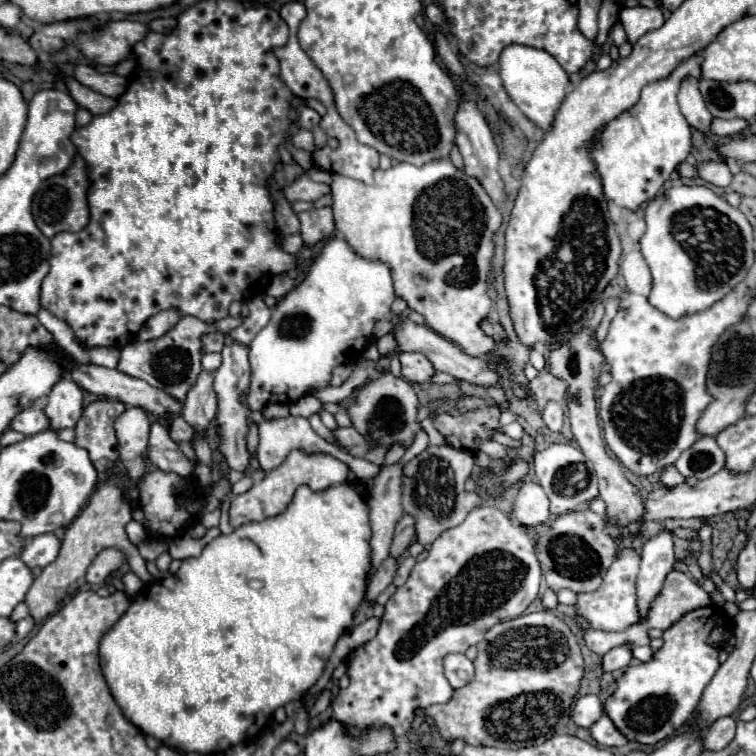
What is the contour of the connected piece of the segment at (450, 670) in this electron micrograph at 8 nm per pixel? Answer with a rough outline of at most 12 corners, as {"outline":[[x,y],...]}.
{"outline":[[446,654],[444,674],[452,688],[474,678],[466,654]]}

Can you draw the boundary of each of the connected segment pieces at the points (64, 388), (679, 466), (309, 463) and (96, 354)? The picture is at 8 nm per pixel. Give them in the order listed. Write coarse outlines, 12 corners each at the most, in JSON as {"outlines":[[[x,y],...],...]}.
{"outlines":[[[62,378],[44,412],[52,430],[74,428],[82,390]],[[704,436],[674,466],[704,480],[724,468],[724,452]],[[290,452],[230,502],[230,526],[278,516],[298,486],[346,482],[332,456]],[[88,348],[92,364],[116,368],[118,348]]]}

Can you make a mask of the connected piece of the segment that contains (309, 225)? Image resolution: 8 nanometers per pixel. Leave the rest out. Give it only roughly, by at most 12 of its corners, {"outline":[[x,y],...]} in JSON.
{"outline":[[330,206],[300,212],[302,238],[314,246],[334,232]]}

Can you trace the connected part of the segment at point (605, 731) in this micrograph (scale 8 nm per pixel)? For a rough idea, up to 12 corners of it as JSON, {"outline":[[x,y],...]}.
{"outline":[[604,714],[590,736],[600,746],[622,746],[626,738]]}

